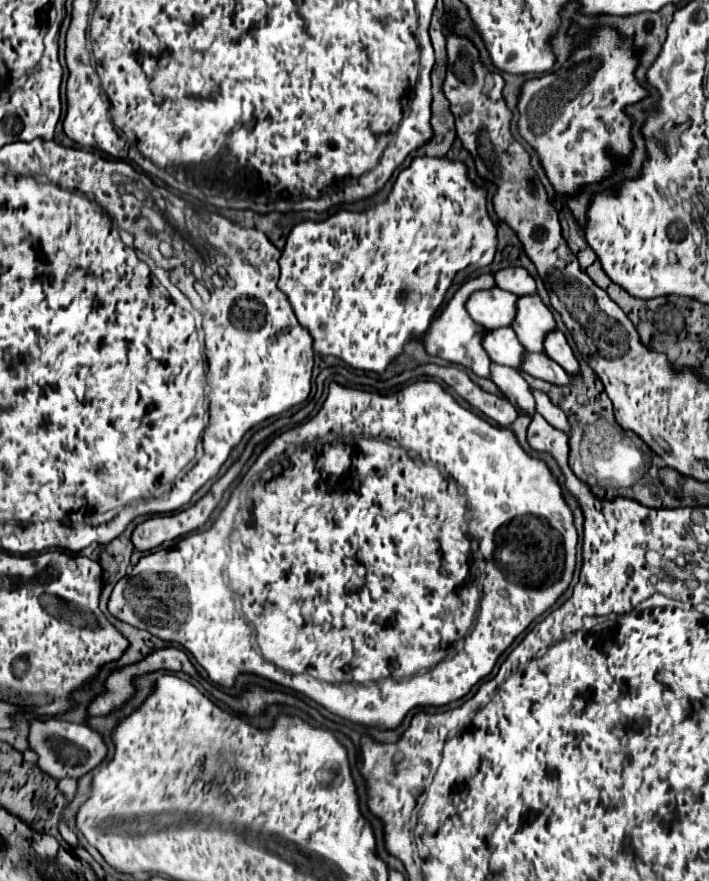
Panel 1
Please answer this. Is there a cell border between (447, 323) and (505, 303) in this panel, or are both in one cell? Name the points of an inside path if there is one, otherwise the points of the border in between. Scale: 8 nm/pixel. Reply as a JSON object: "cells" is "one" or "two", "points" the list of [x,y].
{"cells":"two","points":[[488,330],[486,327],[478,326],[478,323],[468,314],[466,304],[473,293],[497,287]]}

